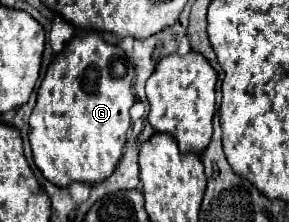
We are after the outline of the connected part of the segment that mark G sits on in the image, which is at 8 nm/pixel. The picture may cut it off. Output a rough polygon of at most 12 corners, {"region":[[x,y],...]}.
{"region":[[86,33],[54,57],[30,115],[58,187],[116,169],[134,69]]}

